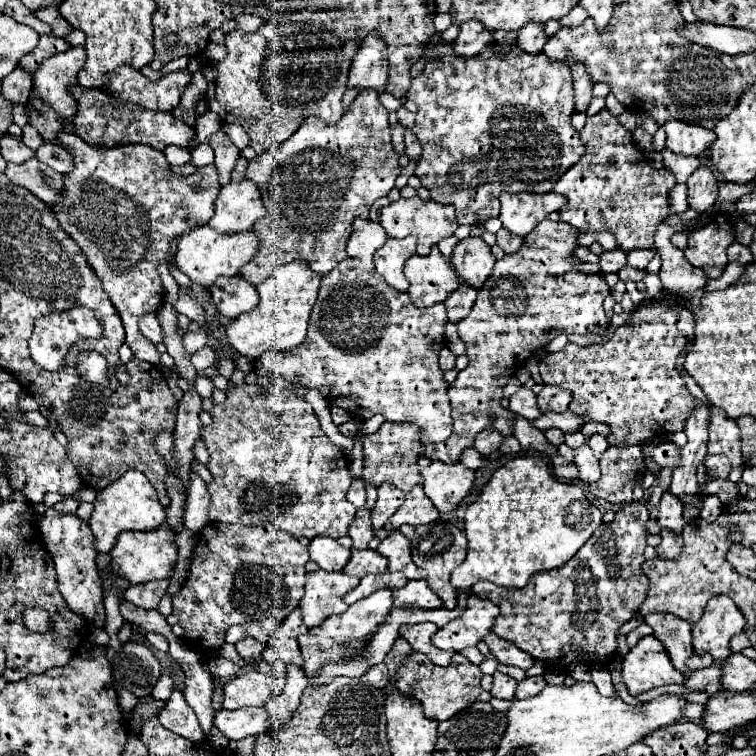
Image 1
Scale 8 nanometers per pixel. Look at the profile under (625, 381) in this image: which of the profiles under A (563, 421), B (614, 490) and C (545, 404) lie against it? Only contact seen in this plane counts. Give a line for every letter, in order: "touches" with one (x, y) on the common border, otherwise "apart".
A: touches (578, 414)
B: touches (624, 447)
C: touches (571, 398)

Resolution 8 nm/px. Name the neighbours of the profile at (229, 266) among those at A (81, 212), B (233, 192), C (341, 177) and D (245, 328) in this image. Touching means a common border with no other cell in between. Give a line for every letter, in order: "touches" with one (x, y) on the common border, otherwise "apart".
A: touches (192, 229)
B: touches (226, 234)
C: touches (255, 252)
D: apart

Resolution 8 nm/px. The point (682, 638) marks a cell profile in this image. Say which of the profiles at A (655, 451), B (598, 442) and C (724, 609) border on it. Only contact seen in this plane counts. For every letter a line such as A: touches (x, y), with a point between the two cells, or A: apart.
A: apart
B: apart
C: touches (692, 639)

